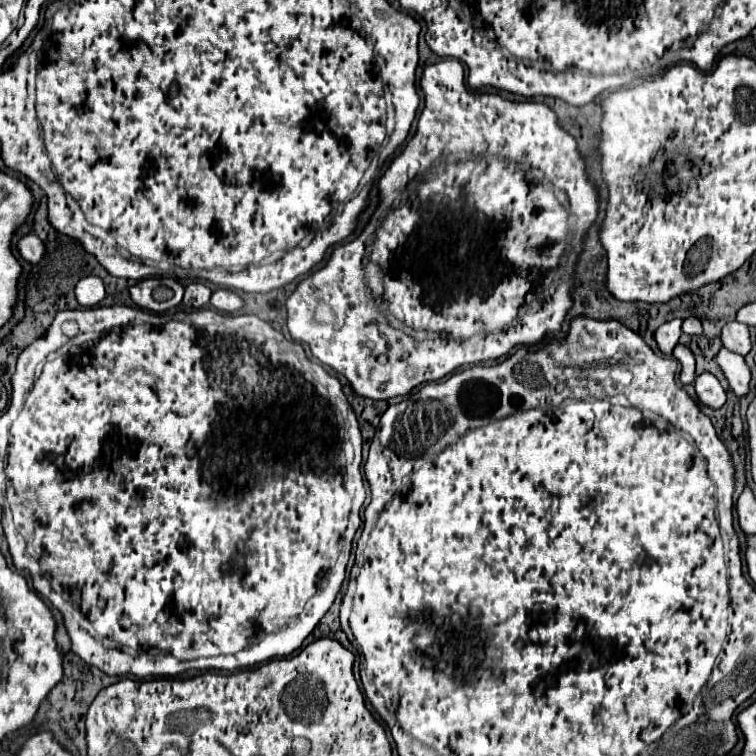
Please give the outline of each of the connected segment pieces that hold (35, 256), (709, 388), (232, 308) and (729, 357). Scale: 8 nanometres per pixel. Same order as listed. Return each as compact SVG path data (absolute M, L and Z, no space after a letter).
M35 234L23 236L23 238L17 242L17 250L19 250L19 254L21 254L27 262L31 262L31 264L37 264L37 262L43 258L43 254L45 254L45 246L43 246L43 242L41 242Z
M709 372L697 376L697 380L695 380L695 390L697 390L697 394L699 394L699 400L701 400L703 404L707 404L709 408L721 408L721 406L725 404L725 400L727 400L725 390L721 388L719 380L717 380L713 374L709 374Z
M219 288L213 292L211 296L211 306L219 312L227 312L227 314L233 314L237 312L241 306L243 306L243 300L239 298L239 294L235 294L233 290L227 290L227 288Z
M721 348L721 352L717 354L717 362L727 376L731 390L739 398L747 396L749 394L749 382L751 382L751 370L749 370L745 358L735 354L735 352L729 352L729 350Z

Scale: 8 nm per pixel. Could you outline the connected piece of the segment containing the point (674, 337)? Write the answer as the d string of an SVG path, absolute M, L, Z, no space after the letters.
M679 318L677 320L669 320L663 326L659 326L657 332L655 332L655 340L657 340L659 350L669 356L673 352L673 348L677 346L679 336L681 336L681 320Z

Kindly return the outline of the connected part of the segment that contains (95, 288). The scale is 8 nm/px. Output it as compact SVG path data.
M87 276L87 278L79 280L75 286L75 296L77 296L77 302L85 308L97 306L105 298L103 280L97 276Z

